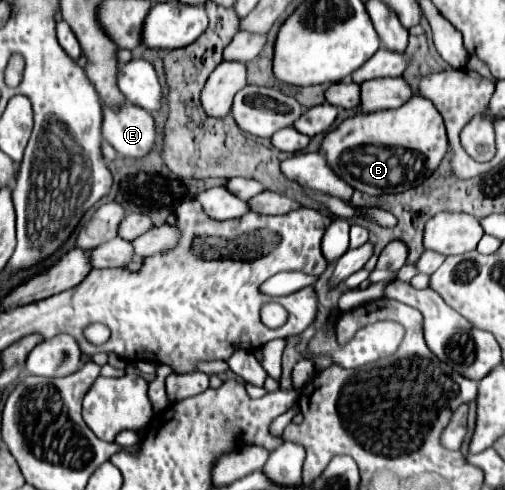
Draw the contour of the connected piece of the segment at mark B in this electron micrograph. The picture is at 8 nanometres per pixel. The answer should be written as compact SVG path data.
M413 96L411 100L407 100L407 104L403 104L397 110L379 110L371 114L359 112L343 120L335 130L325 134L319 152L325 156L329 168L341 180L345 180L351 188L365 192L369 196L397 194L397 192L415 188L417 184L421 184L425 178L429 178L435 172L435 168L447 154L447 134L445 134L443 118L433 106L433 102L421 96Z

